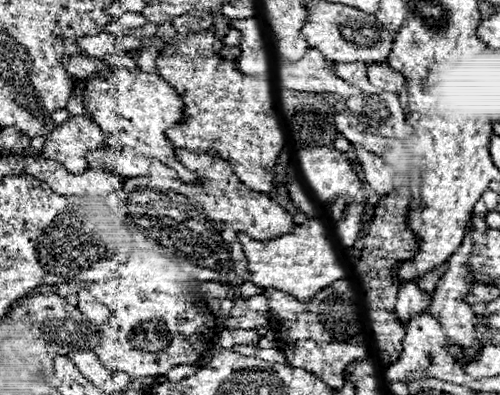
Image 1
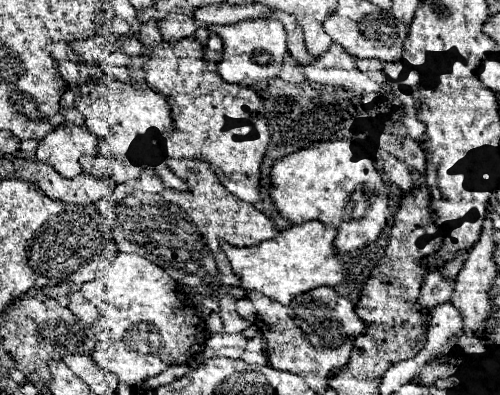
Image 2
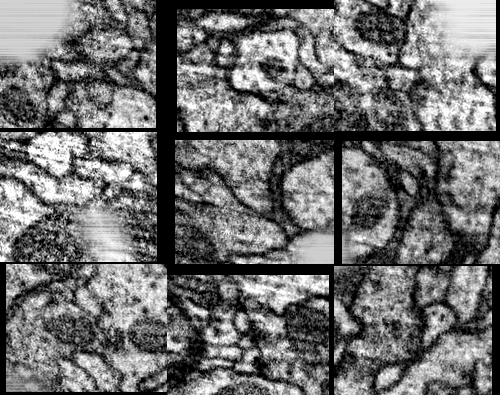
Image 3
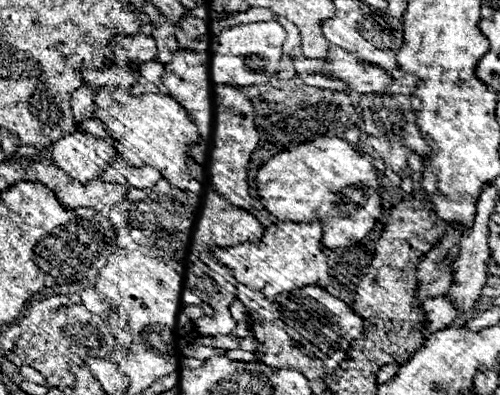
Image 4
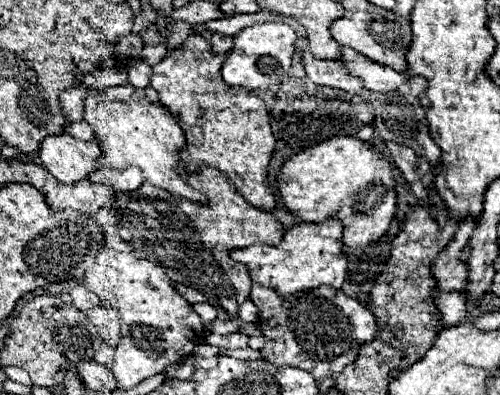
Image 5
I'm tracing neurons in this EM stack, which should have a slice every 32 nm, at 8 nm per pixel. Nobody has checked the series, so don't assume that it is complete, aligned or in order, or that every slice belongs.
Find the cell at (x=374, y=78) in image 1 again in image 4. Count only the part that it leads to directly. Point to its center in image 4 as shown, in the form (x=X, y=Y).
(x=404, y=83)

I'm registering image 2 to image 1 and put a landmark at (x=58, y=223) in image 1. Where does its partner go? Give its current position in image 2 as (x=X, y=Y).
(x=49, y=226)

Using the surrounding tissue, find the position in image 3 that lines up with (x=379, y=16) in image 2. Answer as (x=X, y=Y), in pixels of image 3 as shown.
(x=375, y=14)

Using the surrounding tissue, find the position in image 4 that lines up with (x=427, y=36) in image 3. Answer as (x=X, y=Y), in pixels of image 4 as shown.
(x=424, y=38)

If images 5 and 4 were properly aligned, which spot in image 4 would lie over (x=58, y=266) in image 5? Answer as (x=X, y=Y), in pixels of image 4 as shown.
(x=68, y=266)

